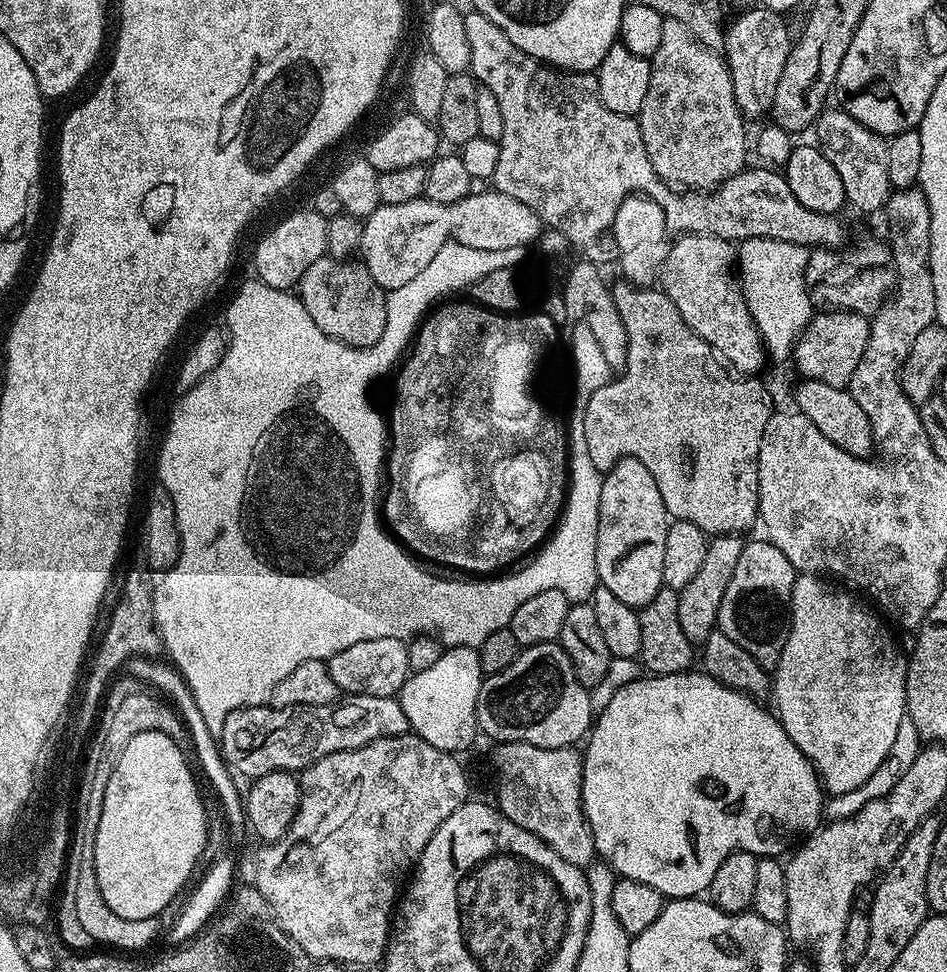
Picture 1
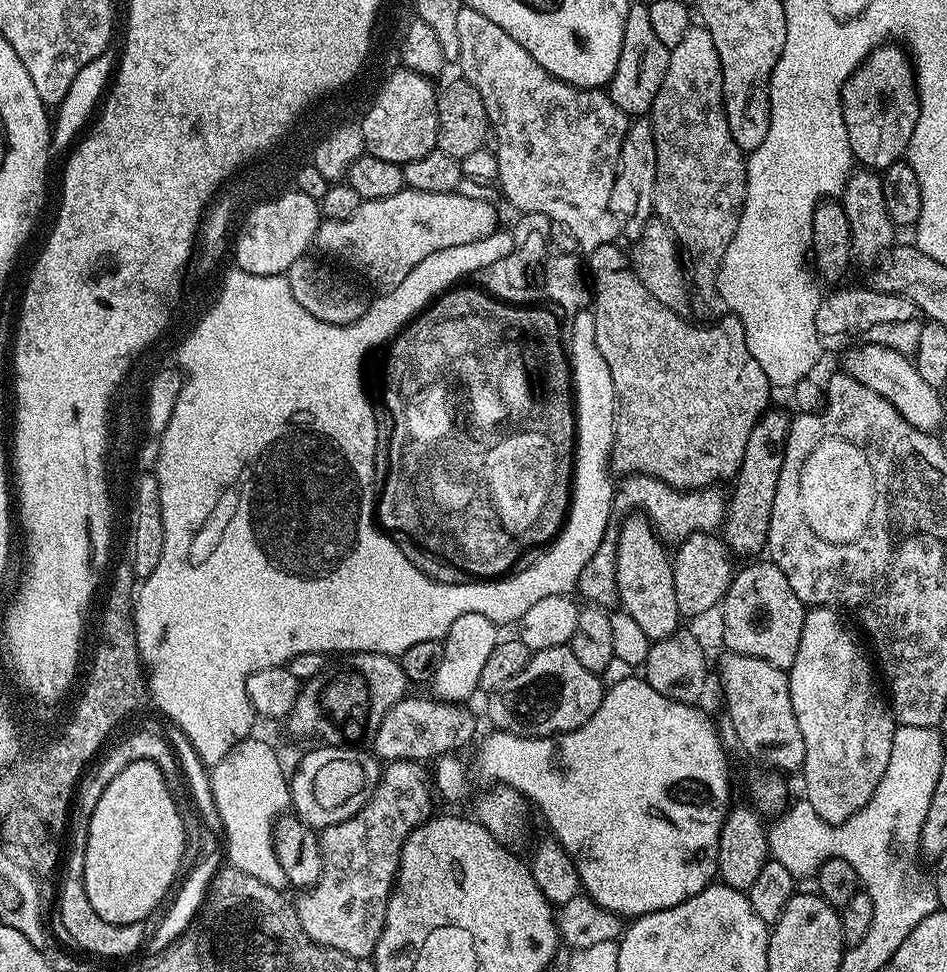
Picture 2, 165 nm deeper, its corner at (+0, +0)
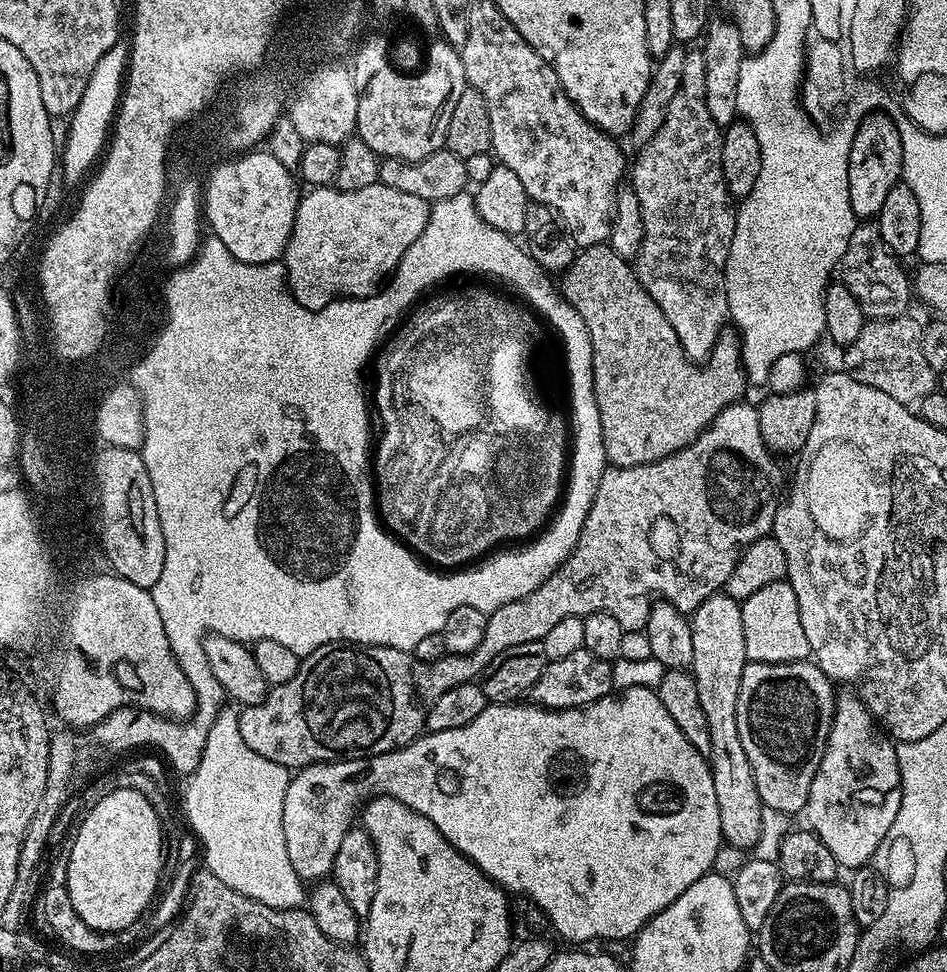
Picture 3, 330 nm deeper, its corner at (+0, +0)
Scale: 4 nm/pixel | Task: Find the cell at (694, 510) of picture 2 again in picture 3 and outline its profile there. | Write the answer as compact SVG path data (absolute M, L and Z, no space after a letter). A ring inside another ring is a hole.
M737 402L726 406L716 415L714 422L709 428L706 428L694 442L690 442L690 446L686 446L682 450L678 450L658 462L639 464L629 468L605 467L602 478L598 482L598 490L594 494L594 502L586 514L586 522L582 526L582 534L578 534L578 542L574 546L574 550L566 558L566 562L561 564L557 572L550 574L550 578L546 578L546 582L542 582L542 586L538 586L538 590L534 590L534 594L530 594L521 600L506 602L506 606L498 606L498 610L487 613L482 642L478 642L475 650L461 656L449 654L434 662L422 662L412 652L403 652L397 648L387 648L381 644L369 644L367 646L341 646L336 642L324 644L318 650L307 653L301 659L298 674L294 678L290 678L290 682L275 685L268 695L265 696L262 704L250 704L241 707L240 726L243 741L254 752L264 755L270 762L280 763L282 767L289 770L299 770L305 768L307 764L319 764L321 762L366 760L369 756L395 752L397 748L404 748L412 743L417 736L425 731L426 721L430 710L434 706L434 702L438 702L438 698L442 698L442 694L446 694L446 690L454 690L454 686L473 683L486 670L486 666L490 666L490 662L494 662L494 658L498 658L498 654L502 654L502 650L510 650L510 646L522 646L522 642L543 641L544 635L556 623L562 622L562 618L567 616L586 617L595 612L601 612L602 614L613 616L617 620L618 626L622 626L625 632L643 632L654 603L654 598L668 601L669 604L673 604L682 613L691 614L695 612L696 607L702 602L706 602L708 596L717 595L723 589L724 583L727 582L730 574L734 572L734 566L738 566L744 551L755 540L771 533L776 512L780 509L782 503L782 493L786 488L786 472L784 476L779 462L776 461L779 459L777 459L772 449L768 447L768 443L762 438L762 430L758 422L756 408L753 405L750 406L744 403Z

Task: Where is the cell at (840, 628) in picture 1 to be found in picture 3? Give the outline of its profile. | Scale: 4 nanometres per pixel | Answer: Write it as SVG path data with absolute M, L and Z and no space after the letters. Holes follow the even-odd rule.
M837 695L836 713L832 716L830 734L818 774L810 782L810 798L806 809L807 827L816 833L816 837L826 842L830 854L840 863L841 869L855 870L865 867L875 857L886 830L890 830L894 818L898 818L898 806L902 802L900 789L900 771L896 757L896 744L882 731L872 719L872 713L855 695Z

